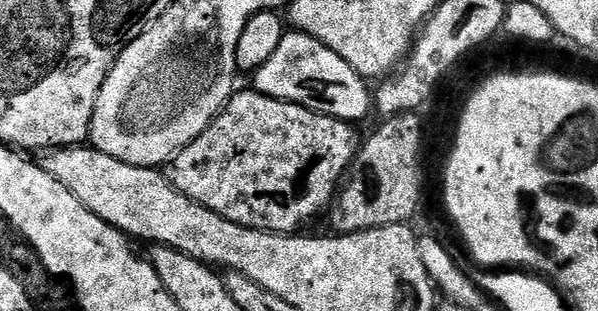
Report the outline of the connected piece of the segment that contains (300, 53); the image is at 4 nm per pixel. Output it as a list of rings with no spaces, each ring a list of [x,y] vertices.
[[[287,30],[283,34],[276,53],[272,53],[272,57],[268,57],[268,61],[258,71],[253,72],[252,79],[254,79],[253,90],[262,95],[273,99],[283,99],[296,105],[304,105],[316,113],[333,119],[355,121],[354,119],[362,119],[369,111],[372,111],[372,91],[371,88],[370,91],[366,88],[369,87],[367,80],[358,75],[356,69],[352,69],[352,65],[348,65],[348,61],[344,61],[344,57],[332,53],[332,49],[328,49],[323,43],[308,37],[302,31]]]

